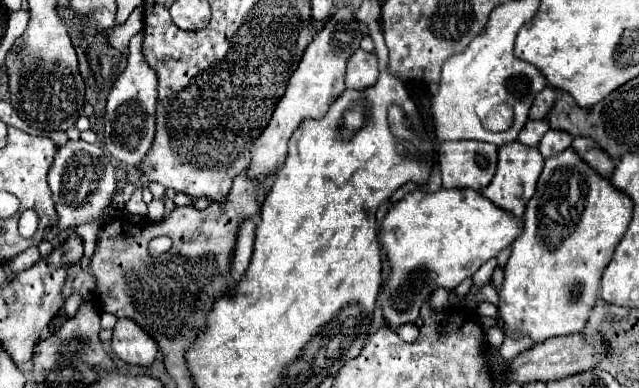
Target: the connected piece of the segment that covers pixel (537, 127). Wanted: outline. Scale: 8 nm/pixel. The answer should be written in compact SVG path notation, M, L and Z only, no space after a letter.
M529 120L523 126L523 130L521 130L521 134L519 134L517 140L521 144L525 144L525 146L533 146L535 148L547 130L549 130L549 124L545 120Z

